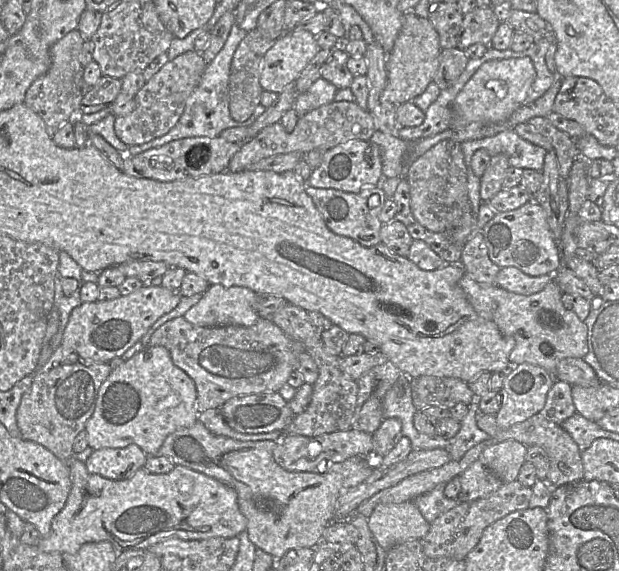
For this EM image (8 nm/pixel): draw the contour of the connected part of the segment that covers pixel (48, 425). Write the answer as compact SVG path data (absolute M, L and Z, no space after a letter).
M52 356L49 360L35 370L30 388L23 394L16 413L17 425L23 439L34 441L48 449L58 459L67 461L74 455L73 444L77 435L85 430L85 426L95 410L99 388L107 379L112 368L108 362L76 362L52 364Z

